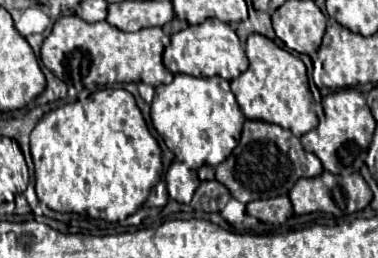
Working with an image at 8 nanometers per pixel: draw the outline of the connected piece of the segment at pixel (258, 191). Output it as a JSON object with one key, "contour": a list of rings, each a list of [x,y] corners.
{"contour":[[[248,119],[244,123],[240,143],[232,151],[232,155],[216,167],[216,181],[222,183],[234,199],[250,203],[256,199],[288,195],[298,179],[318,177],[322,171],[324,169],[320,159],[314,153],[308,153],[306,157],[306,151],[294,133],[282,129],[280,125]]]}

